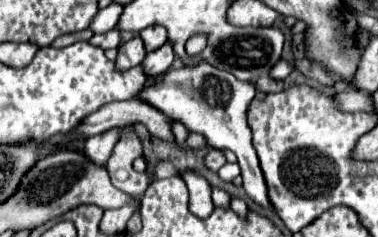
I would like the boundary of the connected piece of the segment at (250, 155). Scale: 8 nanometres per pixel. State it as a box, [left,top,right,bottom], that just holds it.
[138,61,272,211]

